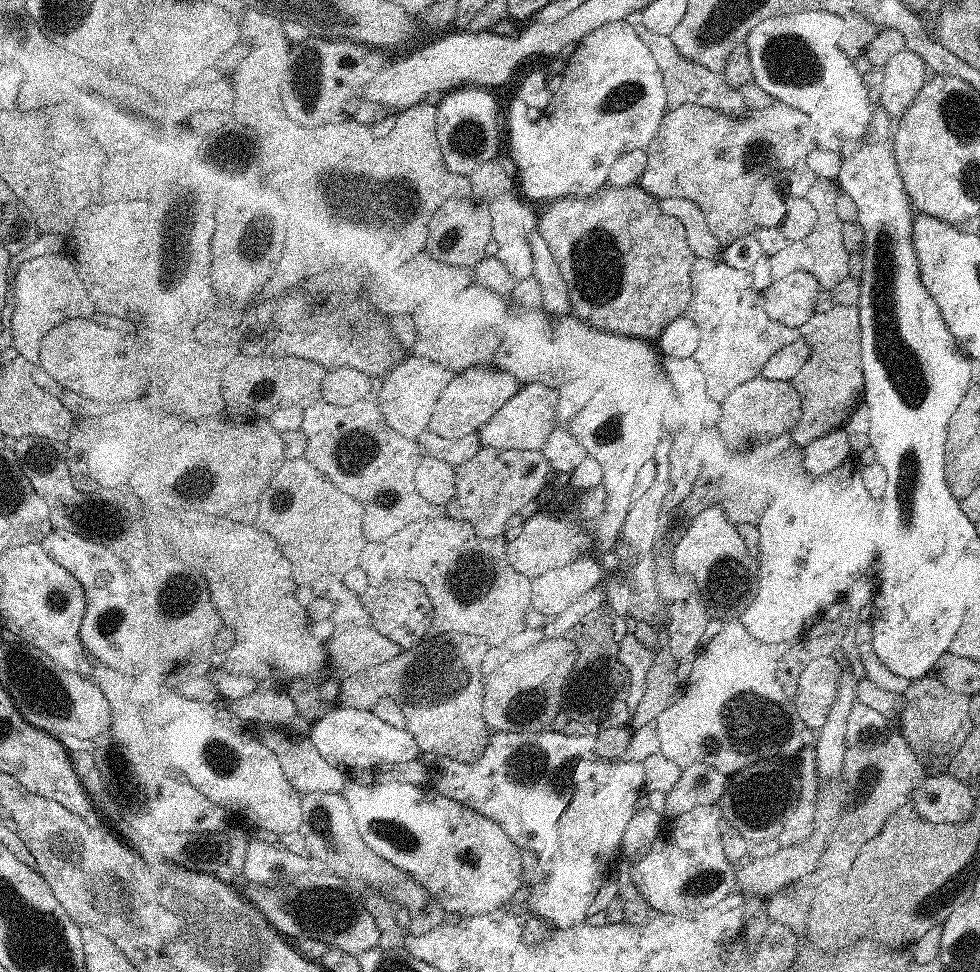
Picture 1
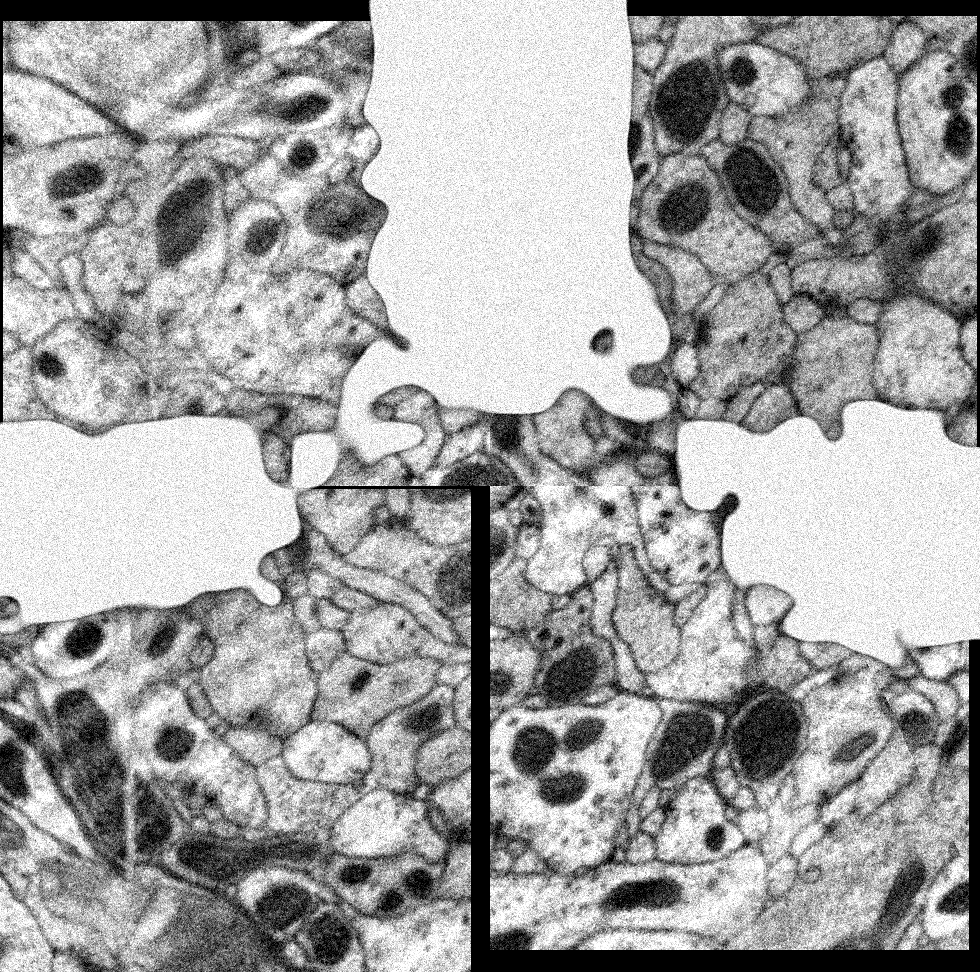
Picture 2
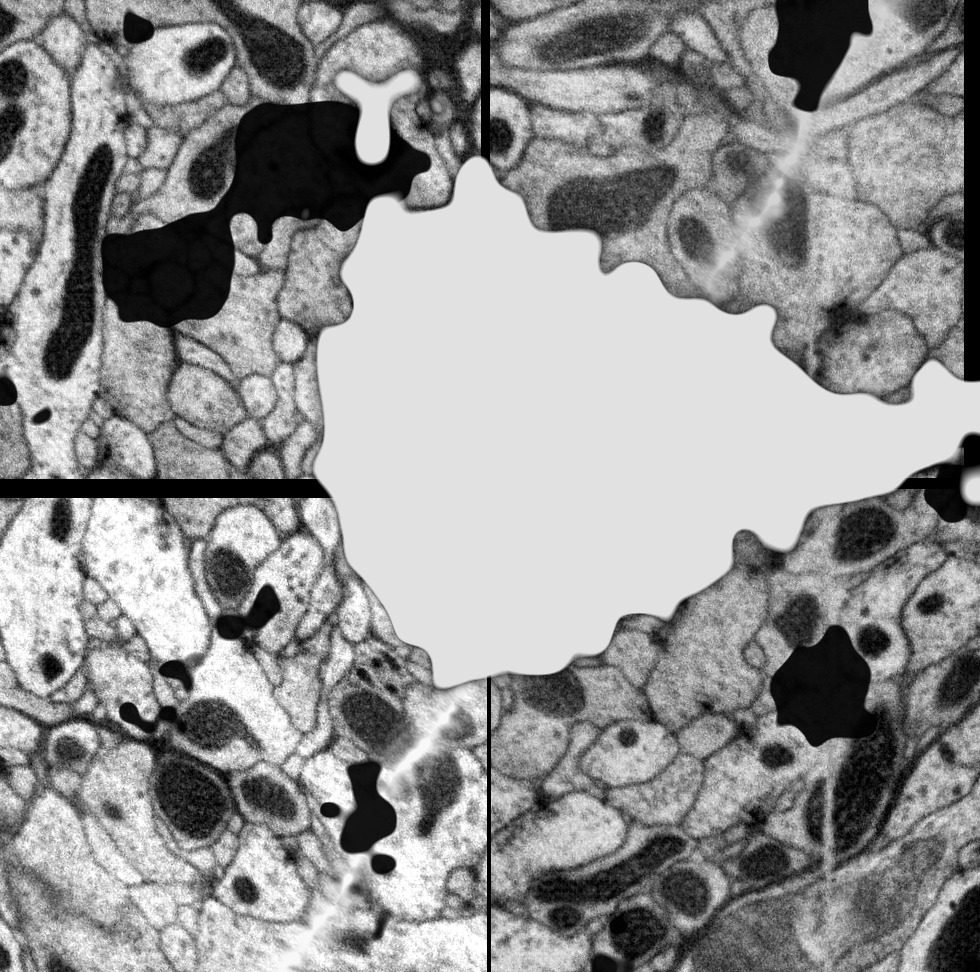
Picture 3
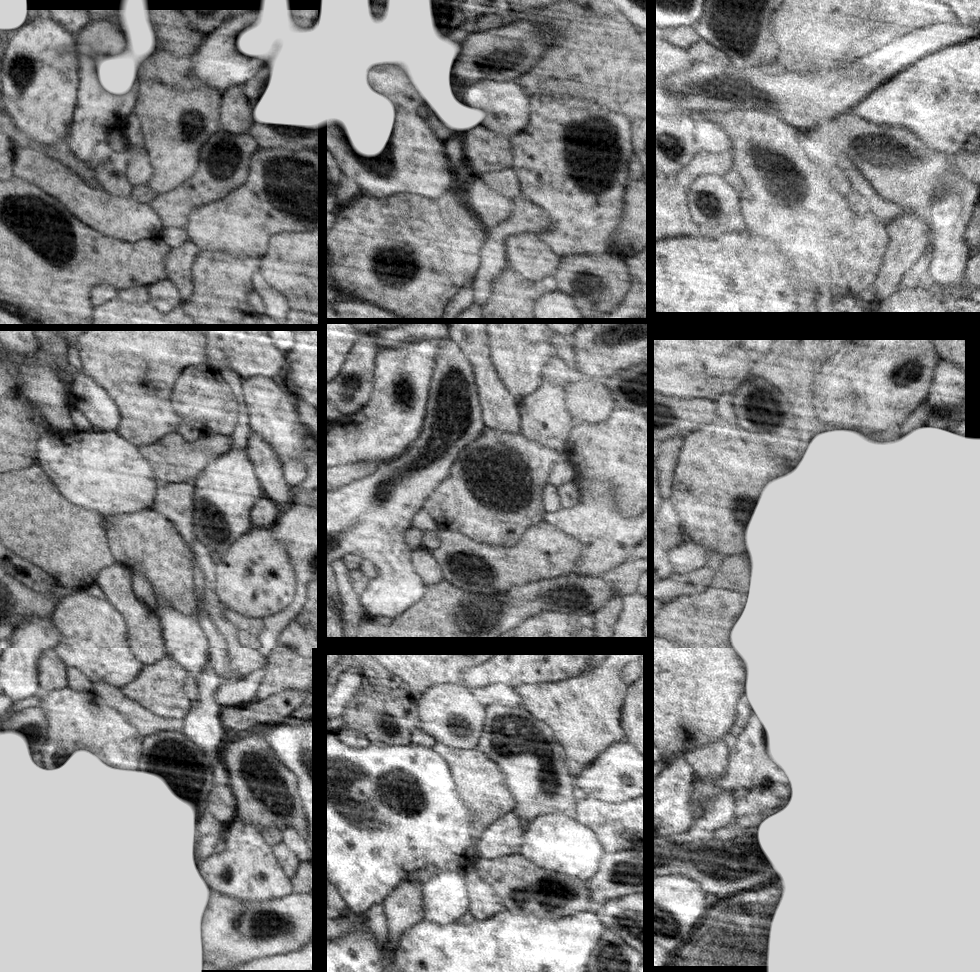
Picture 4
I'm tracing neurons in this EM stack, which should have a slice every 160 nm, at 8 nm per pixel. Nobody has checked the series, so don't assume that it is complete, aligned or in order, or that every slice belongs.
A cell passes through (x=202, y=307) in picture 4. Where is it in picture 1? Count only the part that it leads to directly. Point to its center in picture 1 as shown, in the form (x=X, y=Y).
(x=730, y=337)

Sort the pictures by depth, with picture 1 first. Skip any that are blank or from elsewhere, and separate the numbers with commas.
1, 3, 2, 4

